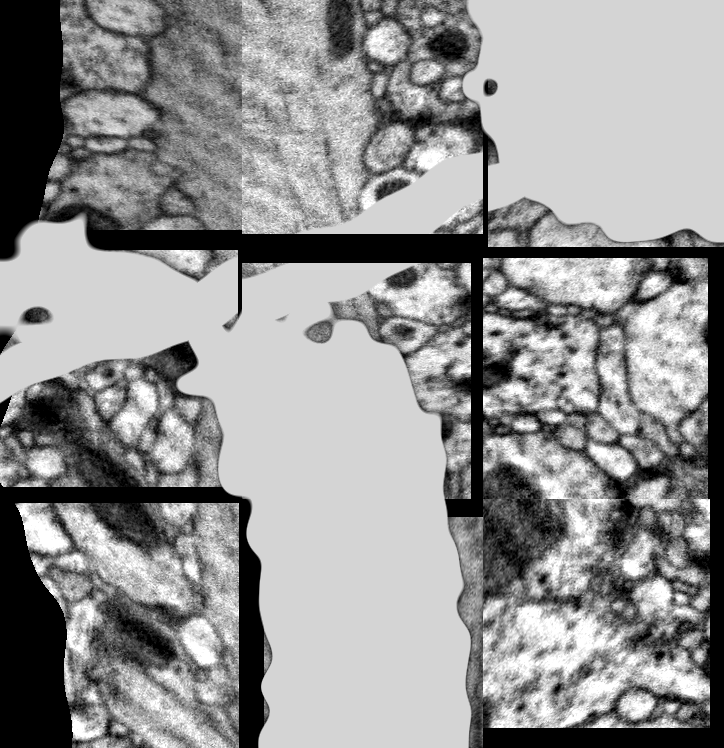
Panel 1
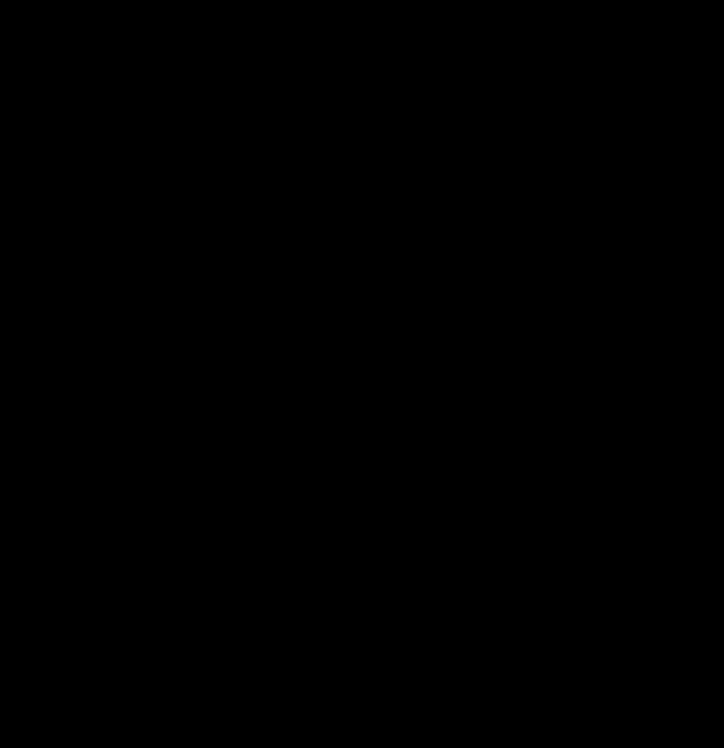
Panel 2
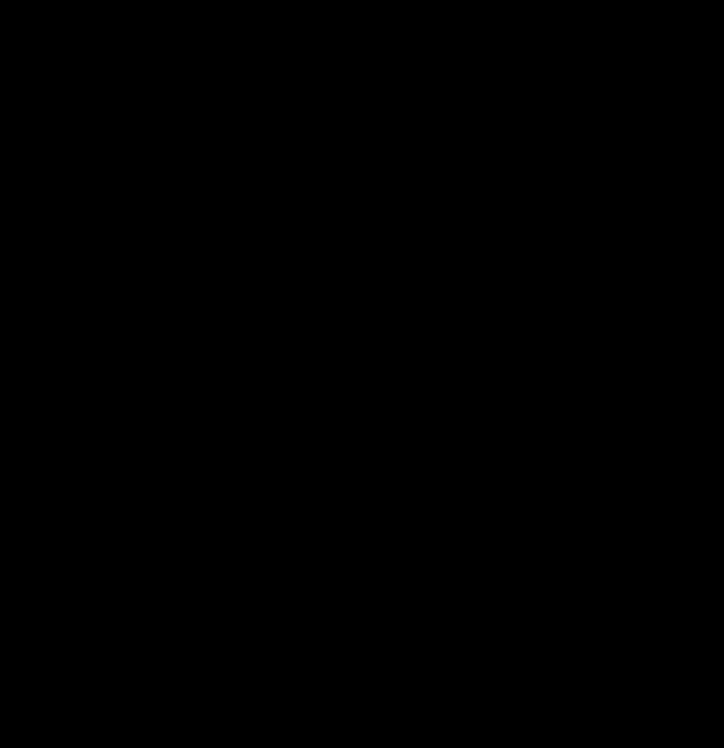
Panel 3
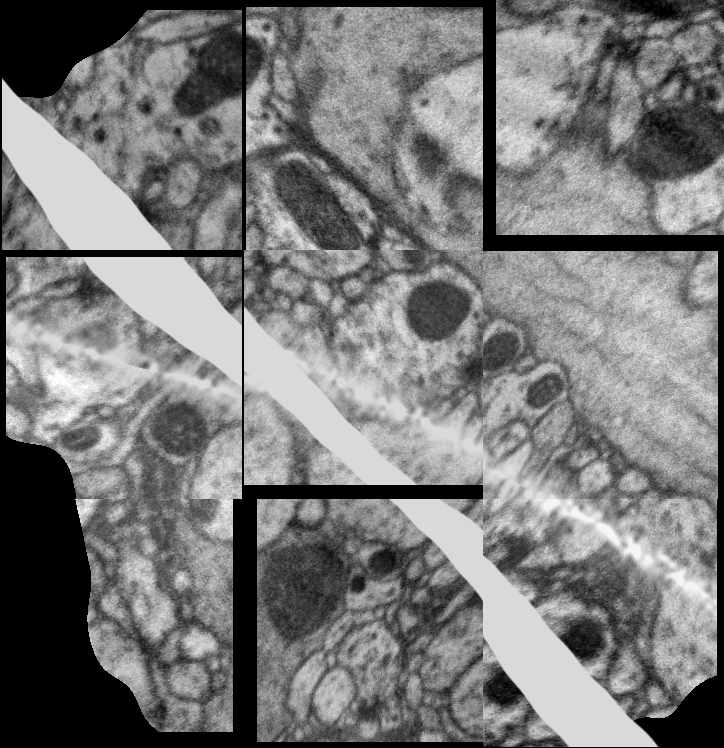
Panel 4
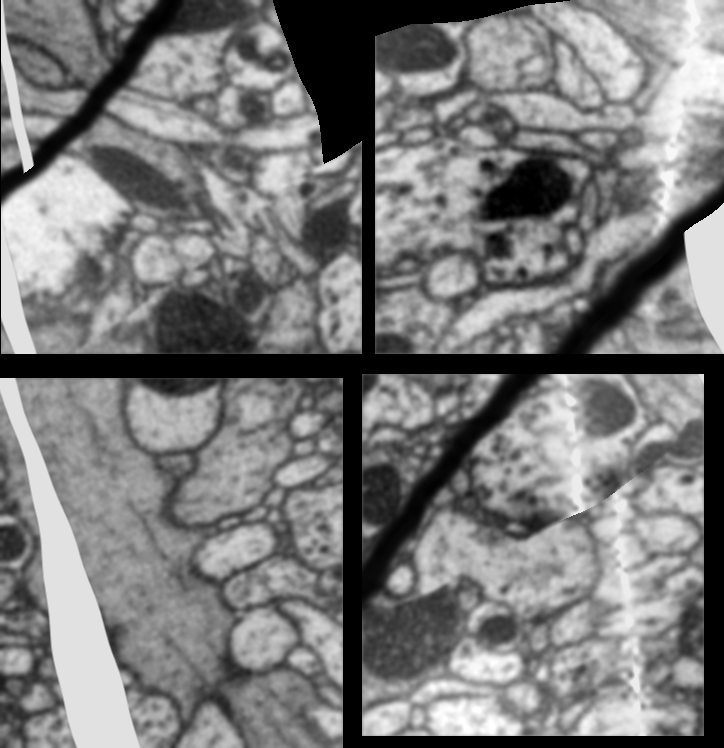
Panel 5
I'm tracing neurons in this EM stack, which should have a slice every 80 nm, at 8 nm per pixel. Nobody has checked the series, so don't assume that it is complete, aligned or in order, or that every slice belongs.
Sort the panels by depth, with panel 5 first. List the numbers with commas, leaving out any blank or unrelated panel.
5, 4, 1

